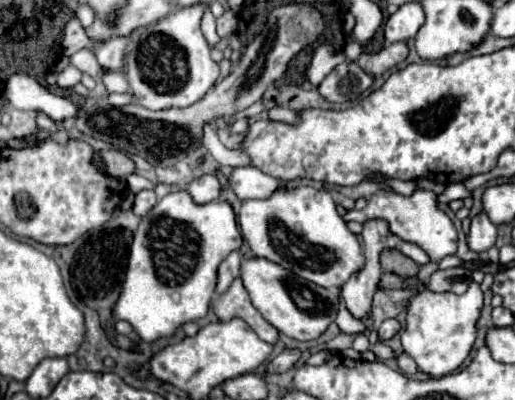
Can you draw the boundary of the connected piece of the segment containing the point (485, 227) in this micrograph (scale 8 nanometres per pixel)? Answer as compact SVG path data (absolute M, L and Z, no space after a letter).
M479 213L477 217L471 219L471 231L467 235L467 245L471 251L487 251L489 247L495 245L497 239L497 227L489 221L485 213Z

